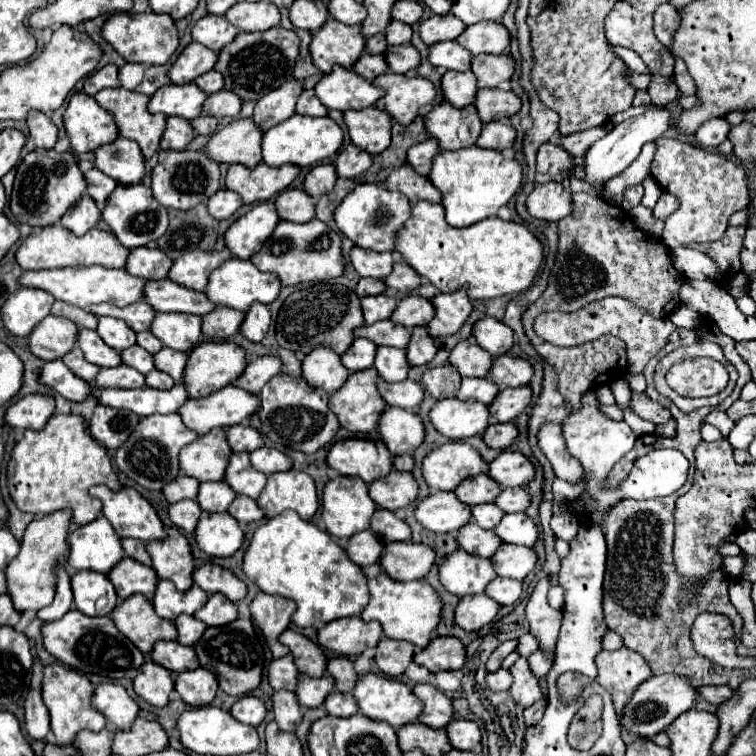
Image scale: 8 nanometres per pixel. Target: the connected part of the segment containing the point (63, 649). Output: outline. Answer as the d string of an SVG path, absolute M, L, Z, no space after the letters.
M70 610L60 620L44 624L42 634L44 634L44 646L54 658L86 674L94 672L114 680L120 680L124 676L134 678L138 668L144 664L144 654L130 640L126 640L126 636L118 632L110 616L90 618L78 610Z

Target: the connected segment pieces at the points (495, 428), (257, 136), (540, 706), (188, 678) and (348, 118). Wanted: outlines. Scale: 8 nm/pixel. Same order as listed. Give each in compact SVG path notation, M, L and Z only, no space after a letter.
M508 422L508 424L490 424L490 428L486 428L486 432L482 434L484 442L490 448L500 448L506 450L514 444L518 436L518 426L516 422Z
M252 118L234 120L210 138L206 150L220 164L246 164L254 168L262 162L262 130Z
M541 699L539 701L536 701L530 707L524 709L523 717L524 717L525 724L527 726L532 726L538 723L544 715L546 706L547 703L545 699Z
M196 668L178 674L176 692L190 706L208 706L218 692L218 682L210 670Z
M368 106L364 110L344 112L344 122L354 146L374 154L384 152L392 140L392 118L388 112Z

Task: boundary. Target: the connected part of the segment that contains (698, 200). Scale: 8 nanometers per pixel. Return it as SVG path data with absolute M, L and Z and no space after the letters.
M678 138L656 140L652 178L664 192L680 200L680 208L668 216L662 232L662 240L666 240L668 248L686 246L690 242L718 240L728 228L728 218L736 210L744 210L750 204L748 176L740 164Z

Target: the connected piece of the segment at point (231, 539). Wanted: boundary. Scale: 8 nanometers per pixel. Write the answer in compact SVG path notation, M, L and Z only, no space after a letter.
M202 512L194 534L196 534L196 542L198 542L200 550L206 552L208 556L232 556L242 546L242 542L244 542L244 532L242 532L238 520L232 518L228 512L226 514Z

